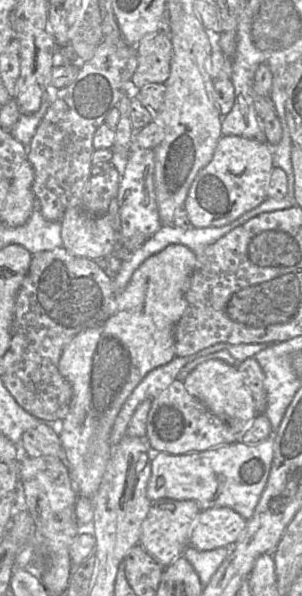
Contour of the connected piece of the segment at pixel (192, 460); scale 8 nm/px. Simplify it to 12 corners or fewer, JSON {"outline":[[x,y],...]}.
{"outline":[[274,434],[154,453],[147,496],[228,507],[249,520]]}

